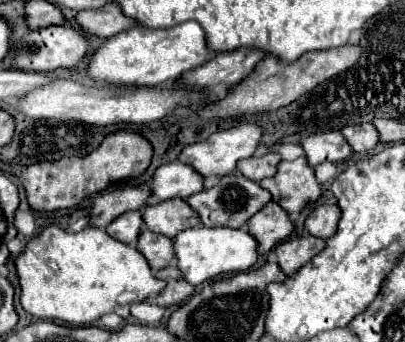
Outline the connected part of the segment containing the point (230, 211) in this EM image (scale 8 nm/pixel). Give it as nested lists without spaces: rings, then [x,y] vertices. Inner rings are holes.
[[[226,175],[218,181],[218,185],[214,185],[208,191],[200,191],[192,197],[188,197],[186,201],[192,205],[192,209],[200,215],[202,225],[204,227],[232,227],[232,229],[246,229],[248,221],[252,215],[256,215],[268,201],[270,201],[270,193],[266,193],[266,189],[260,187],[260,183],[254,183],[246,177],[234,177],[234,175]]]

